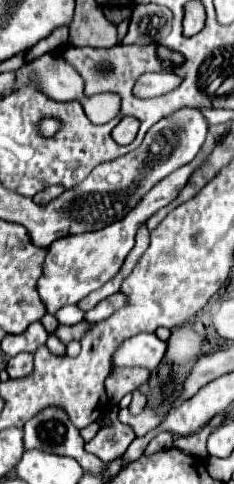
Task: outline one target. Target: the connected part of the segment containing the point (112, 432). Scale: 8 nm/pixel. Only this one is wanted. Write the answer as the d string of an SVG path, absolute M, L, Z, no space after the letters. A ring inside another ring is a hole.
M111 406L107 410L109 418L113 420L111 426L103 426L93 440L85 444L85 450L99 456L103 462L113 462L125 454L129 444L135 440L135 432L129 430L127 424L121 424L117 420L117 406Z

